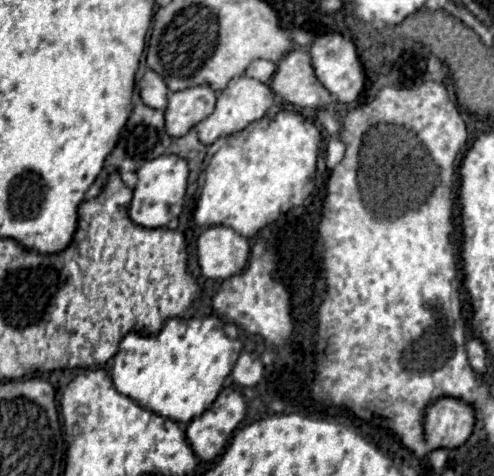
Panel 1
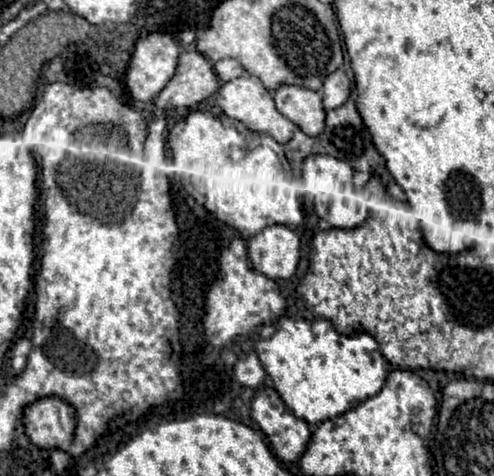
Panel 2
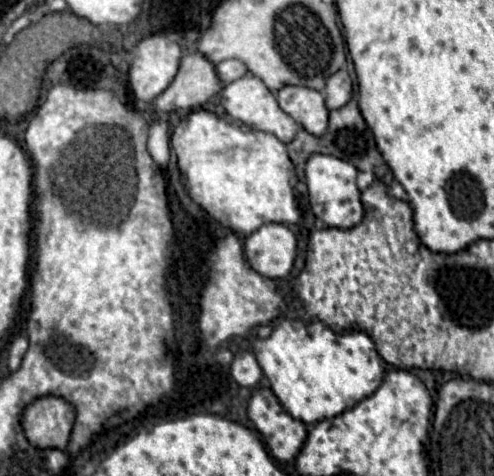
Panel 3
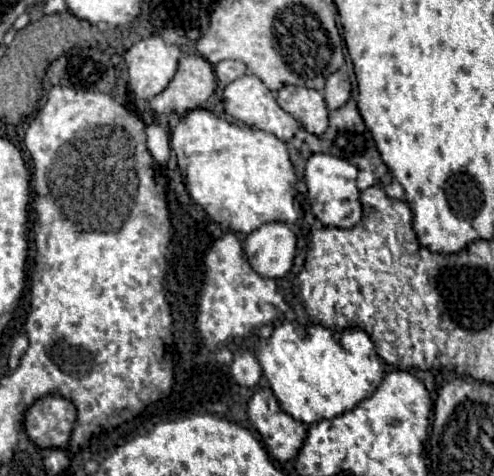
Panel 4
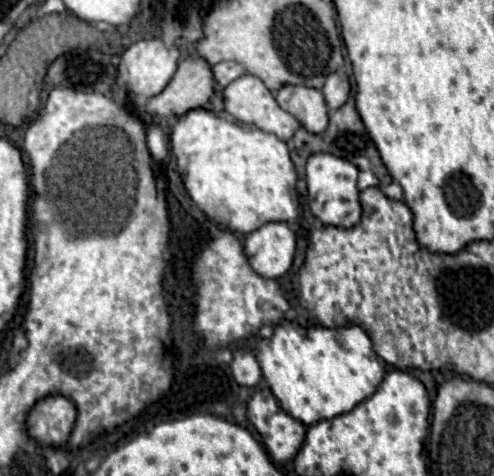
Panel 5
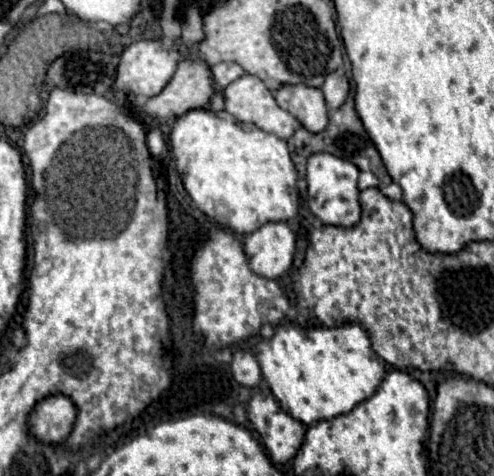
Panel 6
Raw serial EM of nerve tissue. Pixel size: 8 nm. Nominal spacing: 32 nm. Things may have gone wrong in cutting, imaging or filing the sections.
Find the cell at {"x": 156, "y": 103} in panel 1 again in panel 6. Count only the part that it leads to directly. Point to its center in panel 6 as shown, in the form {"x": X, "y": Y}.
{"x": 335, "y": 88}

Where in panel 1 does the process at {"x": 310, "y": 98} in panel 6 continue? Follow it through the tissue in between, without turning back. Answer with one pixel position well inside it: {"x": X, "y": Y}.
{"x": 184, "y": 109}

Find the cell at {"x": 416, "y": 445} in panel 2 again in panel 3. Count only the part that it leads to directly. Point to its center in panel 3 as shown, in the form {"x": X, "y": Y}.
{"x": 381, "y": 441}

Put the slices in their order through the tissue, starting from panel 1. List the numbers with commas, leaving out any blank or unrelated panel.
1, 2, 3, 4, 5, 6

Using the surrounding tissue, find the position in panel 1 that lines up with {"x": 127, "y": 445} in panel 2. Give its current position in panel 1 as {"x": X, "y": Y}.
{"x": 369, "y": 444}

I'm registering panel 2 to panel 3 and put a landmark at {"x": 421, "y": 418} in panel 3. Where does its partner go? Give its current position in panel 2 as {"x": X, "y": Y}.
{"x": 424, "y": 419}

